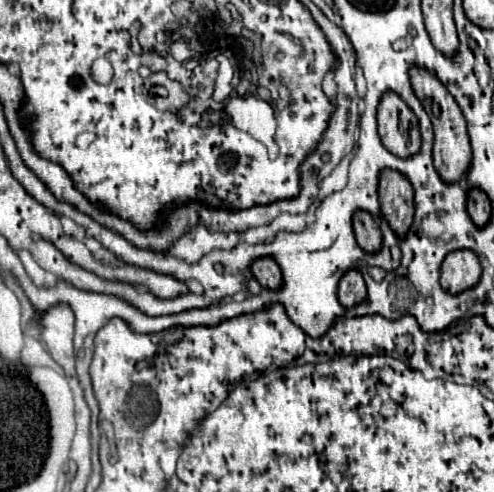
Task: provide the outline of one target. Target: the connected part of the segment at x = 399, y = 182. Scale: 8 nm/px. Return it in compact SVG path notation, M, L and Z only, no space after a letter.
M384 169L380 177L380 213L388 221L390 229L404 239L414 217L414 189L410 181L392 169Z

